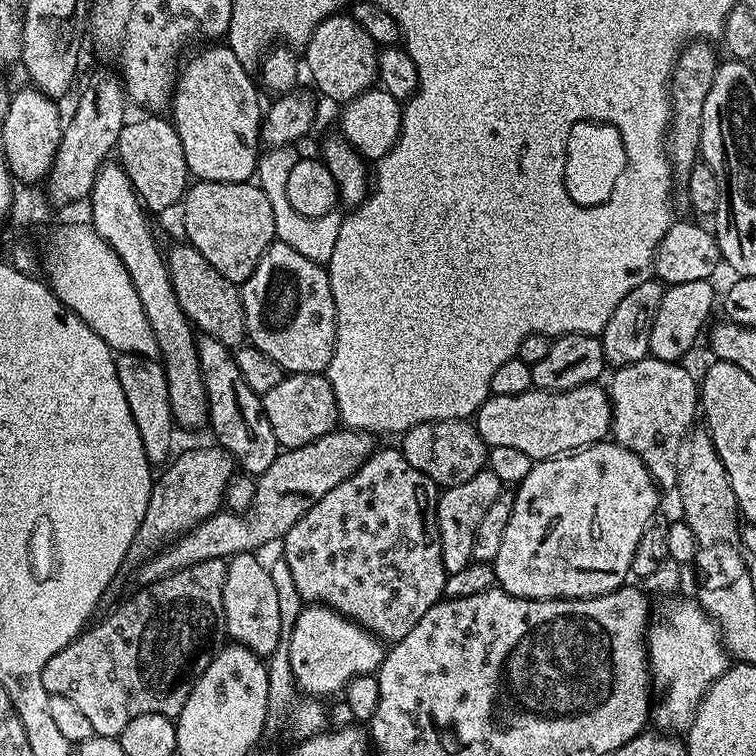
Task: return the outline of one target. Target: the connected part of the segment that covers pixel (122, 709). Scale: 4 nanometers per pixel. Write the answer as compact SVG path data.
M223 559L207 560L206 562L198 562L186 570L172 572L160 580L155 580L152 584L137 587L137 592L121 608L114 609L101 624L93 623L62 650L58 650L58 654L54 654L54 658L50 658L50 662L46 662L46 666L42 666L42 686L46 686L48 695L70 698L70 702L76 703L86 713L90 726L94 726L98 736L120 737L122 730L126 730L127 724L132 719L138 718L138 714L162 714L174 718L180 713L182 706L186 706L186 698L190 698L190 690L194 690L194 686L206 670L206 666L210 666L210 662L216 656L217 649L225 643L226 625L222 610L222 586L226 582L227 569L227 563Z

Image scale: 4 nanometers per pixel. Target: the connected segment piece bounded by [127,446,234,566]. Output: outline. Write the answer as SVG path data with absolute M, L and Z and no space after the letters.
M211 447L192 448L189 452L182 453L180 457L177 455L161 471L165 472L155 477L150 502L142 518L142 526L128 551L129 565L143 564L148 557L155 556L161 548L176 537L191 532L194 526L198 526L198 522L221 511L224 492L228 489L228 482L234 475L234 461L230 453L225 452L223 448Z

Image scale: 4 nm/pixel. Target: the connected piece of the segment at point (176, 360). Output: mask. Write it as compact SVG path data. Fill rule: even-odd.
M105 162L100 167L94 178L91 204L92 229L110 245L114 254L118 254L118 258L122 258L122 266L126 266L126 274L130 274L134 290L138 290L142 310L146 310L146 318L150 318L150 330L154 330L158 338L159 359L164 365L166 386L170 386L170 410L173 421L184 428L205 427L208 424L208 399L198 362L198 336L192 321L186 318L182 306L178 306L178 298L170 282L165 253L162 248L160 252L159 246L156 245L156 236L148 225L149 213L136 196L134 186L120 163Z

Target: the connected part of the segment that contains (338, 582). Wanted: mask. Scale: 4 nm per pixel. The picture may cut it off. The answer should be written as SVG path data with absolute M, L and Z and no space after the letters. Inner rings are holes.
M395 447L383 448L373 452L353 476L346 478L346 482L338 482L338 486L334 486L330 494L318 498L318 502L314 502L314 506L310 506L310 510L306 510L306 514L302 514L298 522L290 526L290 530L284 535L282 541L282 547L284 547L282 558L287 566L290 566L291 576L294 577L295 585L298 586L298 594L304 602L309 605L322 604L325 608L333 608L335 612L340 612L348 620L361 624L377 640L395 642L406 638L406 634L410 634L410 630L414 630L414 625L421 620L422 614L426 614L430 606L434 606L442 599L448 573L445 572L442 562L442 542L436 521L438 486L433 480L426 478L422 470L414 470L414 466L410 466L410 462L406 462L406 458Z

